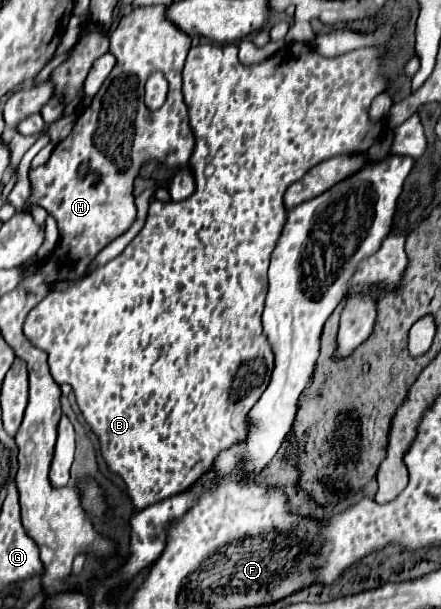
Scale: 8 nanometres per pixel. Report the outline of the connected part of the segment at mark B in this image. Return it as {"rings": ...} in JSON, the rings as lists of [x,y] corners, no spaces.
{"rings":[[[296,42],[288,44],[262,63],[244,66],[238,60],[236,44],[202,44],[190,48],[182,70],[182,92],[184,102],[188,106],[190,126],[196,138],[194,152],[188,162],[188,168],[192,170],[192,176],[196,180],[194,194],[182,202],[152,200],[144,228],[120,256],[92,270],[84,280],[72,284],[70,288],[50,292],[40,304],[36,304],[28,312],[24,322],[26,338],[34,346],[48,352],[48,364],[54,380],[72,386],[86,424],[100,440],[100,454],[106,460],[108,470],[122,476],[128,488],[128,496],[136,510],[144,510],[156,502],[162,502],[162,498],[182,494],[214,466],[214,460],[222,450],[228,450],[246,438],[248,410],[252,410],[260,394],[266,390],[270,374],[274,370],[274,354],[272,348],[268,346],[268,340],[262,334],[260,318],[268,290],[270,254],[286,222],[286,208],[282,200],[284,192],[292,182],[300,180],[312,166],[340,154],[366,154],[368,148],[382,138],[386,126],[372,126],[372,120],[368,116],[372,100],[390,88],[390,80],[382,74],[380,58],[382,52],[378,48],[360,48],[356,52],[330,60],[320,56],[312,46]]]}

